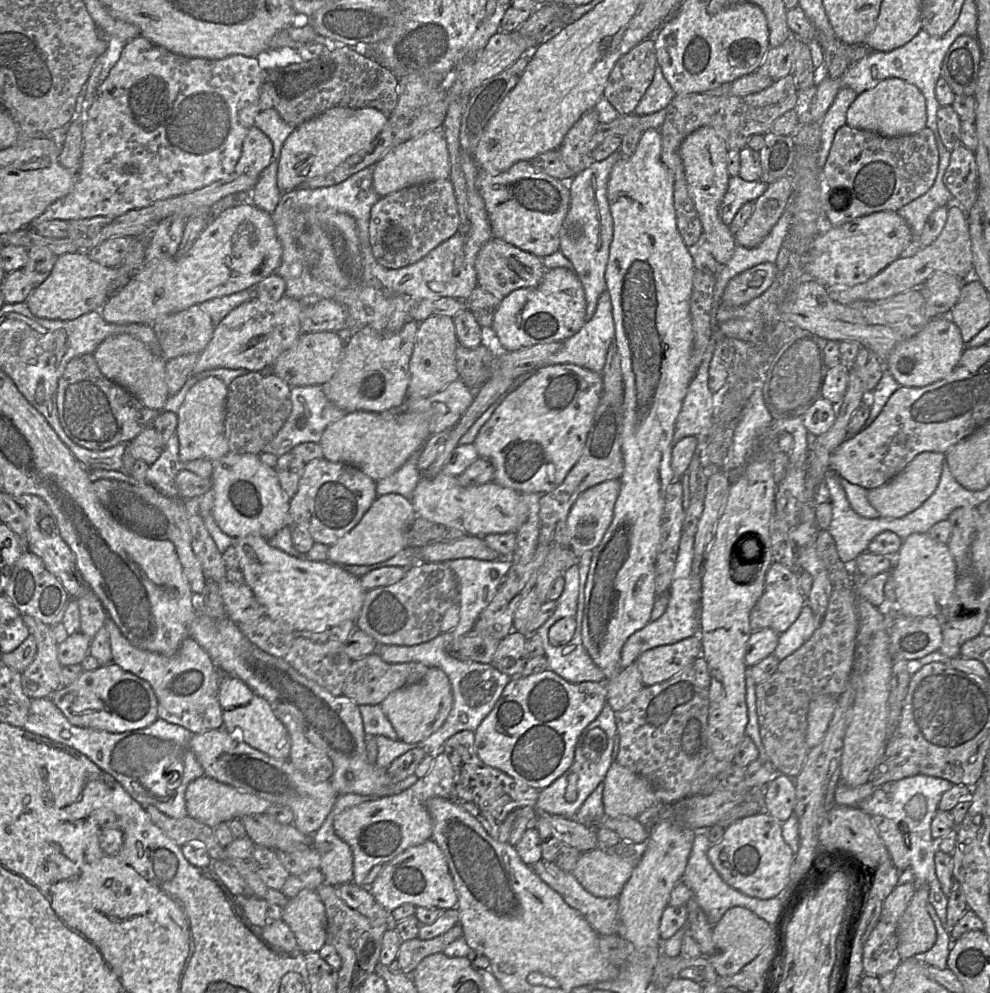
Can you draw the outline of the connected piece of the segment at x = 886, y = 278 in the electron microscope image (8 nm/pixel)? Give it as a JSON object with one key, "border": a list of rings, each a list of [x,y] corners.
{"border":[[[953,202],[952,205],[948,207],[947,221],[944,228],[930,245],[923,246],[913,256],[896,259],[885,269],[864,283],[852,287],[832,287],[829,289],[829,295],[834,301],[843,305],[883,300],[912,289],[917,289],[932,274],[937,272],[953,274],[963,279],[964,283],[970,277],[974,276],[967,213],[956,202]]]}

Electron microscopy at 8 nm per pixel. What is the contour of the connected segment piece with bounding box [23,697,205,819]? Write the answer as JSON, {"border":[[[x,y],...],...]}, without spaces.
{"border":[[[47,697],[31,699],[23,728],[79,751],[111,775],[144,809],[155,806],[163,814],[175,819],[188,816],[186,789],[192,781],[205,775],[190,748],[193,734],[182,726],[159,718],[145,728],[123,733],[83,728],[71,724],[51,697]]]}

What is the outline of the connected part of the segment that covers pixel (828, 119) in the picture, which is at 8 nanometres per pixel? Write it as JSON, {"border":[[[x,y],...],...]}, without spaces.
{"border":[[[842,88],[823,118],[820,124],[821,145],[818,151],[820,168],[823,168],[826,163],[836,132],[846,125],[847,111],[857,96],[851,88]]]}

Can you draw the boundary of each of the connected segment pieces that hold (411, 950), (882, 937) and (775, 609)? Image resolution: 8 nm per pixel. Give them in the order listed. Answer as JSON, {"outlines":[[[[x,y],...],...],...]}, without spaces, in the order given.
{"outlines":[[[[458,923],[445,933],[432,939],[413,938],[402,941],[396,957],[401,972],[411,975],[423,958],[435,953],[441,953],[446,946],[462,937],[462,935],[463,930]]],[[[879,921],[871,932],[863,948],[864,975],[881,977],[902,962],[897,948],[896,924]]],[[[773,561],[765,576],[763,593],[750,612],[750,628],[752,631],[771,628],[781,634],[798,618],[806,602],[807,598],[799,588],[799,570],[792,570]]]]}

